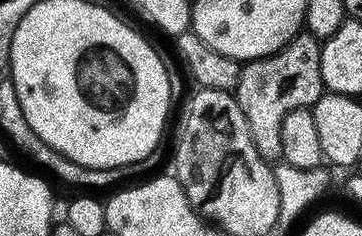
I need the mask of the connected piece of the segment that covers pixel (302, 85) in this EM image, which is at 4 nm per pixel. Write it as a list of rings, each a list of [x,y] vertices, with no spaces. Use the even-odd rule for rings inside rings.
[[[302,31],[277,53],[272,53],[270,57],[259,57],[256,61],[246,61],[241,66],[235,90],[239,111],[243,111],[243,119],[247,119],[247,131],[251,131],[251,143],[255,143],[255,151],[259,151],[259,155],[267,162],[277,163],[282,160],[283,119],[287,119],[291,111],[312,106],[314,100],[326,92],[321,74],[321,47],[319,38],[308,31]]]

